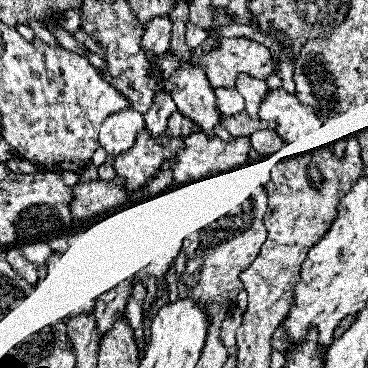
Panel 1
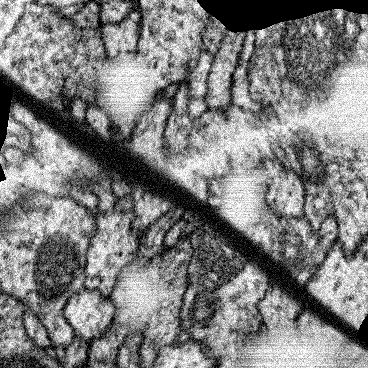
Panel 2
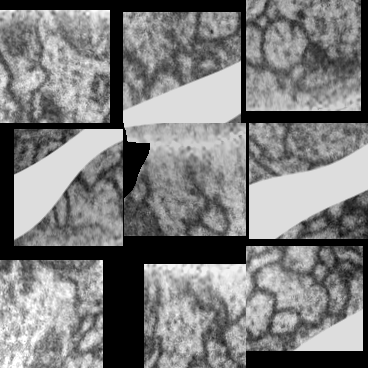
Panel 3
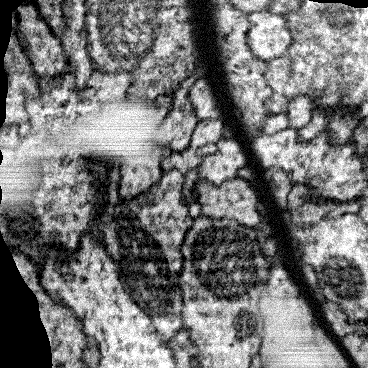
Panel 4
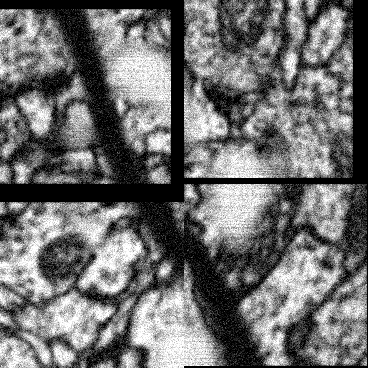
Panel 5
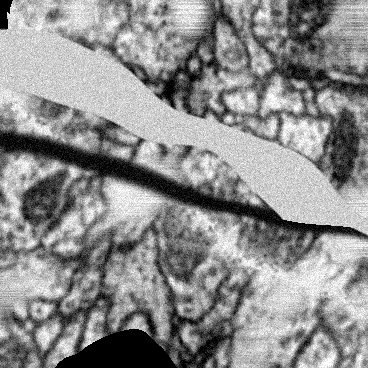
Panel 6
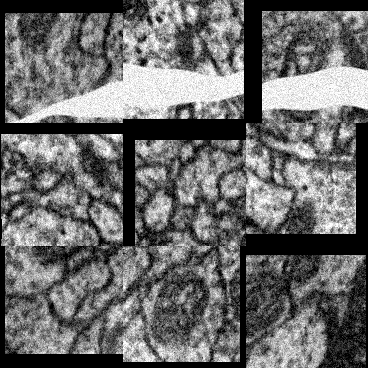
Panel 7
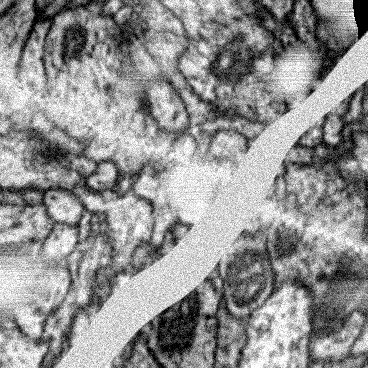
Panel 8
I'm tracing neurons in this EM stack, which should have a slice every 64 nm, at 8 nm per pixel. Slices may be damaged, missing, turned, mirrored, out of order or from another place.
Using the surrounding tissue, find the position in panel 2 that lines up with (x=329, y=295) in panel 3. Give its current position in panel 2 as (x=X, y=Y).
(x=185, y=141)

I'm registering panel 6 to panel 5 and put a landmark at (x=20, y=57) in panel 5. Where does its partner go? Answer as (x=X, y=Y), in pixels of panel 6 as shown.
(x=40, y=16)

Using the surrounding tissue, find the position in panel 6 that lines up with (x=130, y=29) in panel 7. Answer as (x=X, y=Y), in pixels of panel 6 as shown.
(x=155, y=4)

